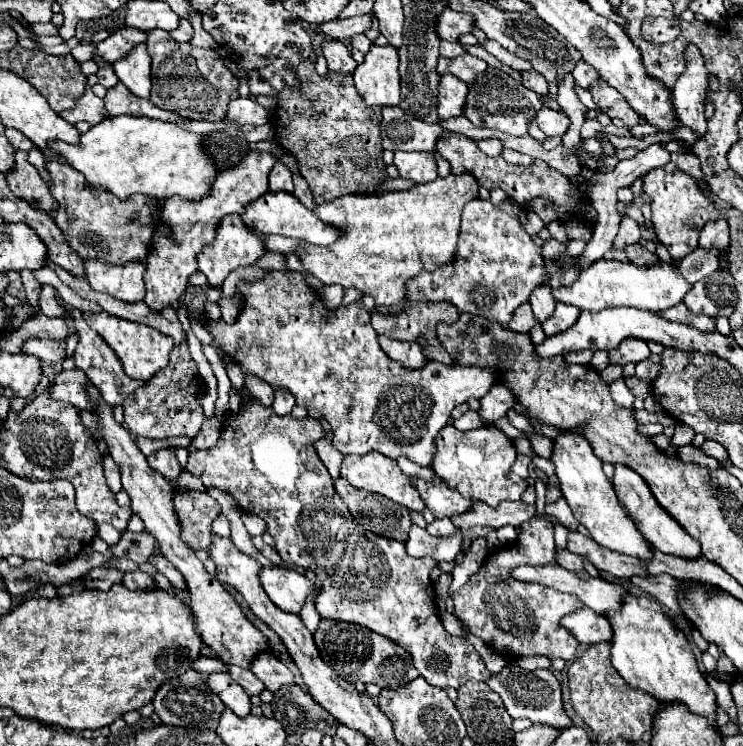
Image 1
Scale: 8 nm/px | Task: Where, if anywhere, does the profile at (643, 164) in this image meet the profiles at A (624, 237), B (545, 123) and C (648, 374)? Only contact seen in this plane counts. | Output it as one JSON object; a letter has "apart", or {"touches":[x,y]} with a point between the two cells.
{"A":{"touches":[618,231]},"B":"apart","C":"apart"}

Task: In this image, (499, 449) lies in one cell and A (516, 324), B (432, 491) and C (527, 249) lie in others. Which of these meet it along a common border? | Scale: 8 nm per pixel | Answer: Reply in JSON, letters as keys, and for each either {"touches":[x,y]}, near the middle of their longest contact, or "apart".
{"A":"apart","B":{"touches":[452,488]},"C":"apart"}

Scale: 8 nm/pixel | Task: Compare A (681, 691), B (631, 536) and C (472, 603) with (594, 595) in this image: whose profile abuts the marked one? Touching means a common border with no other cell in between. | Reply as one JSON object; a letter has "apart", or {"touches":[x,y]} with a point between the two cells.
{"A":{"touches":[620,606]},"B":"apart","C":{"touches":[542,584]}}

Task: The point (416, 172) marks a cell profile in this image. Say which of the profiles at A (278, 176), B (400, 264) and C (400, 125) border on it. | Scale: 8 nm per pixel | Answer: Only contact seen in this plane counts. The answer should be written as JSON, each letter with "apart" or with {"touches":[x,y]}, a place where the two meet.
{"A":"apart","B":{"touches":[428,182]},"C":{"touches":[414,150]}}

